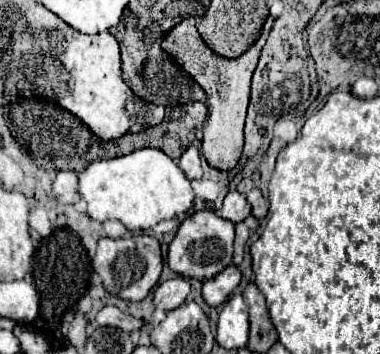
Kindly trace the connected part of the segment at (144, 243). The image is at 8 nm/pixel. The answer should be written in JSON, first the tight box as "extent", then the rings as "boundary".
{"extent":[92,234,162,300],"boundary":[[[140,234],[140,236],[132,236],[132,238],[102,238],[98,242],[98,250],[96,256],[92,260],[94,272],[102,278],[104,288],[114,294],[120,296],[124,300],[144,300],[148,296],[148,292],[154,288],[154,284],[160,278],[162,272],[162,252],[160,252],[160,244],[156,238]]]}

